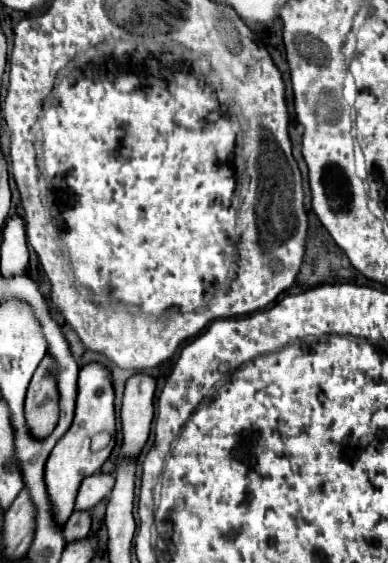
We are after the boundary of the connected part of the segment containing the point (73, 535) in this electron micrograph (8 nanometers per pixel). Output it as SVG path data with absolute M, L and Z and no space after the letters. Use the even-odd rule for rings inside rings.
M72 512L72 516L70 516L70 518L66 520L66 524L64 524L66 542L84 538L84 536L90 532L90 526L92 526L90 512Z

